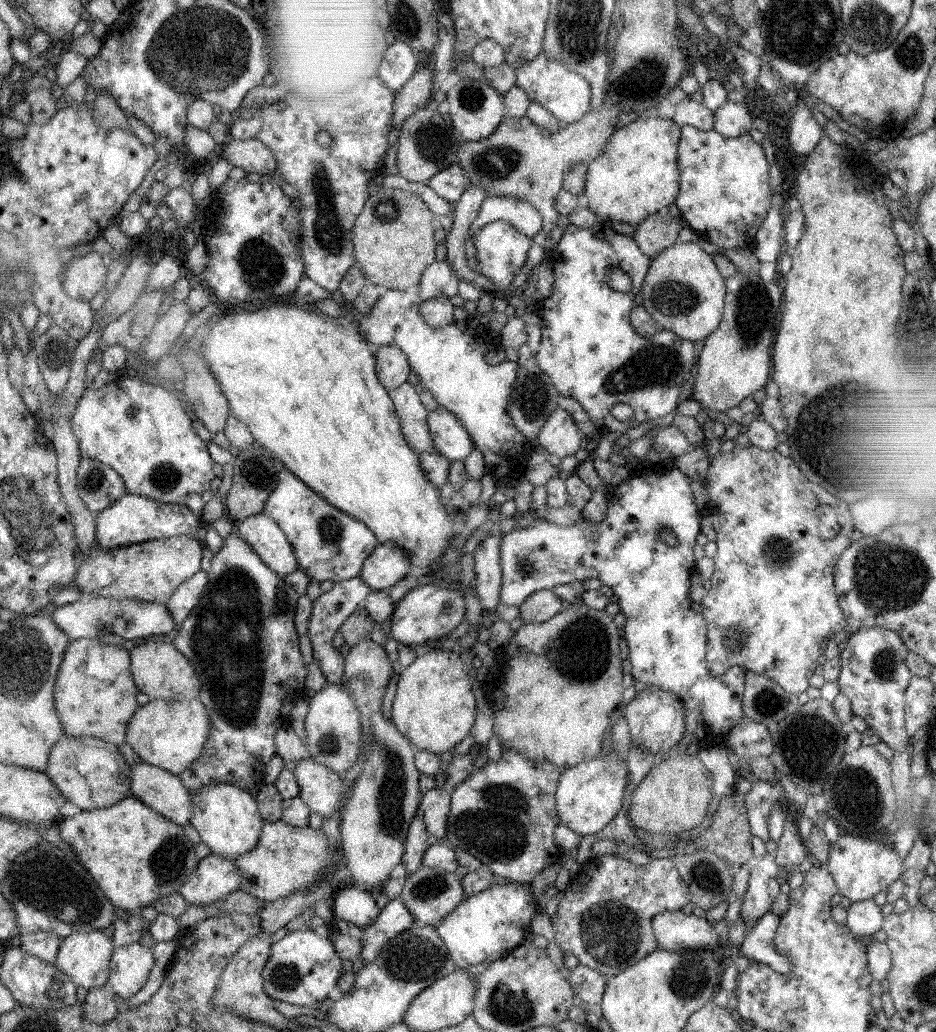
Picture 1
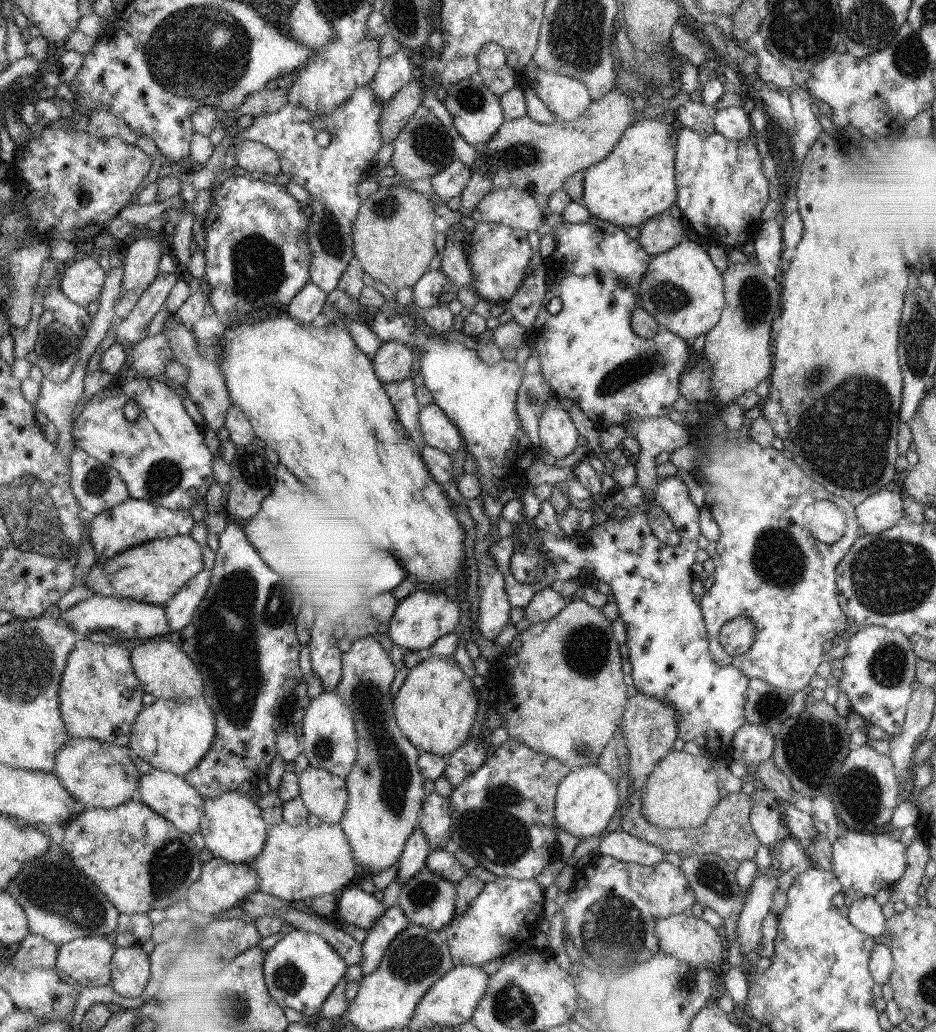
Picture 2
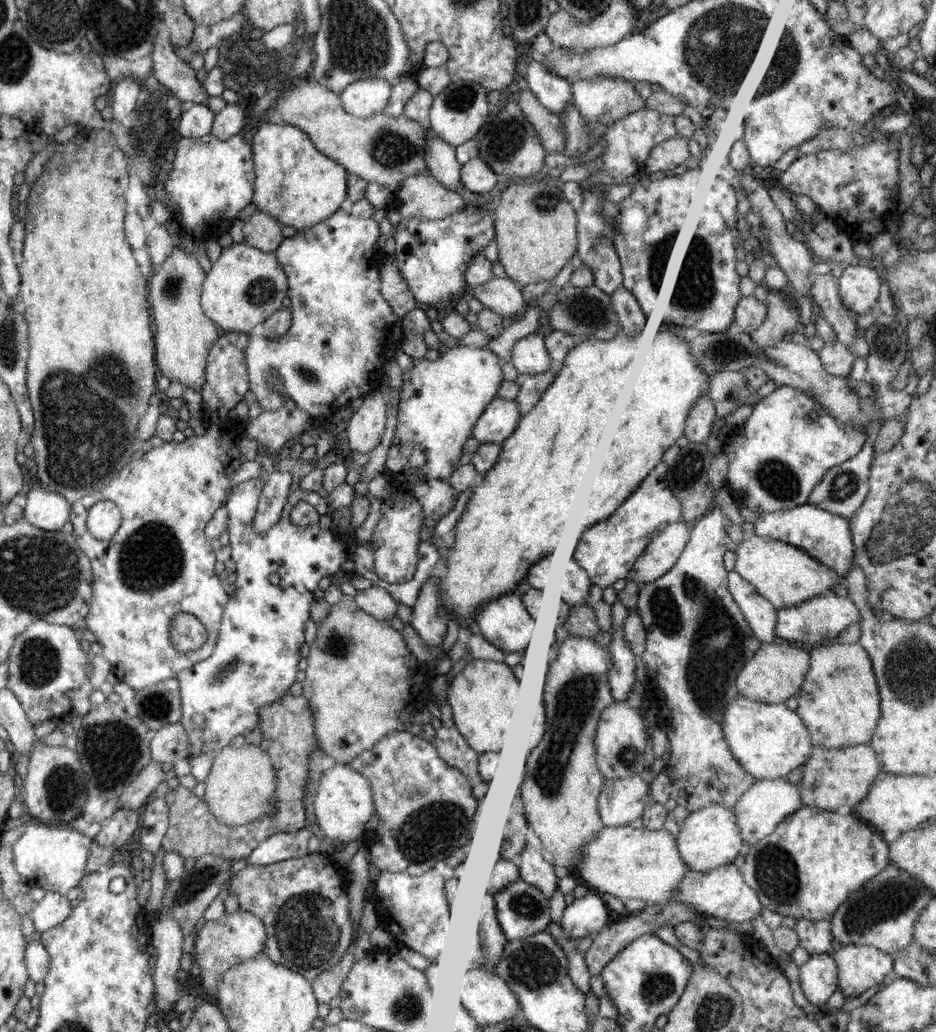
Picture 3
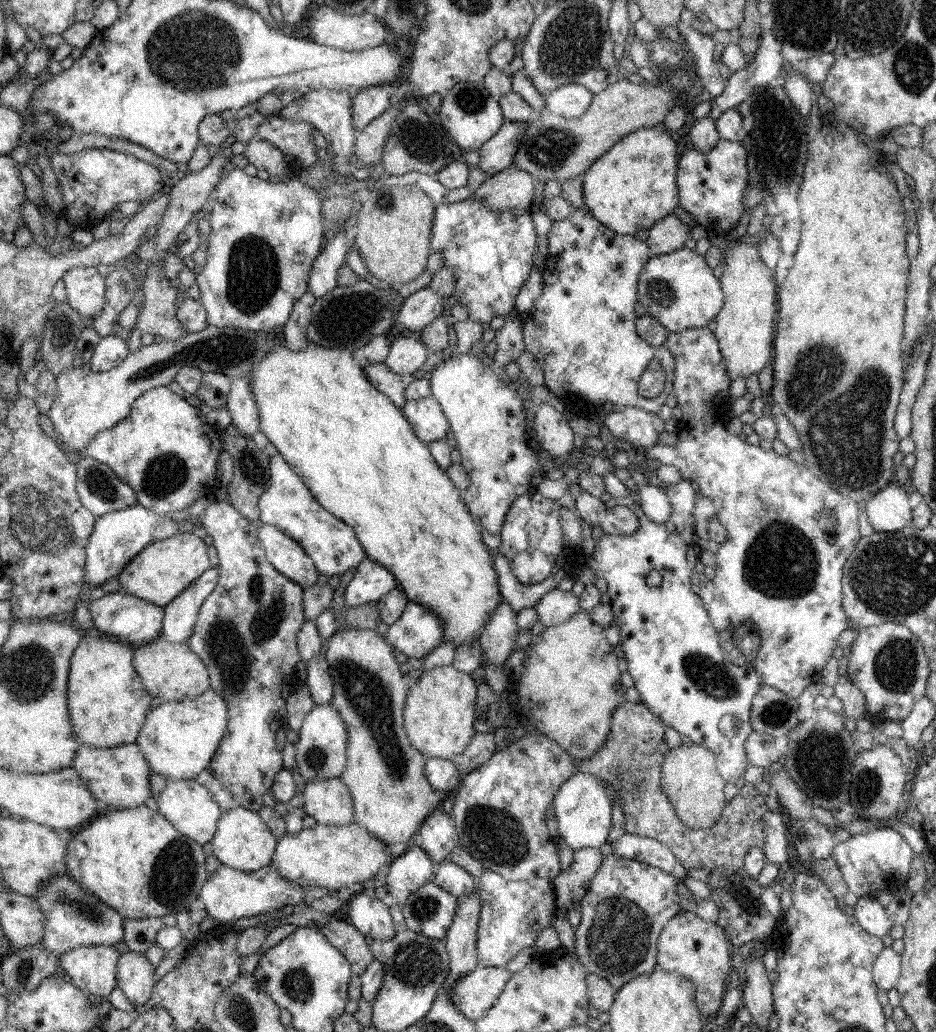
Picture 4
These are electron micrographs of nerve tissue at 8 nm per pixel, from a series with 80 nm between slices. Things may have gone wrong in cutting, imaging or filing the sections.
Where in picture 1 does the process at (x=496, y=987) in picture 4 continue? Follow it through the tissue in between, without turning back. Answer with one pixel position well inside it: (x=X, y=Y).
(x=449, y=1002)

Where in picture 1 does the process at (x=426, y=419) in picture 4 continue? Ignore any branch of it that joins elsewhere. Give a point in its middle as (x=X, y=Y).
(x=451, y=437)

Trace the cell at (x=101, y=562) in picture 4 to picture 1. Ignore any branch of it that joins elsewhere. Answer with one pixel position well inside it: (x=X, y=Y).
(x=131, y=520)

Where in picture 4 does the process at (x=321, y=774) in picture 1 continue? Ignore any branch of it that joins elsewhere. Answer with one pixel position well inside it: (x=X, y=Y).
(x=328, y=802)

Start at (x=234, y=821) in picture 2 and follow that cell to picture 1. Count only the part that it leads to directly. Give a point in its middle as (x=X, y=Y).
(x=230, y=820)

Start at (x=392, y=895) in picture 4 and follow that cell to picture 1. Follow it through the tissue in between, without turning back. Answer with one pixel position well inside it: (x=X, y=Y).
(x=420, y=839)

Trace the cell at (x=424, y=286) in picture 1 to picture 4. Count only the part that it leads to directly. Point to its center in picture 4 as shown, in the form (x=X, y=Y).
(x=421, y=308)

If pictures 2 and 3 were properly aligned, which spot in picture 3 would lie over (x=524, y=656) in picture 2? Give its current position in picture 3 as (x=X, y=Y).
(x=403, y=653)

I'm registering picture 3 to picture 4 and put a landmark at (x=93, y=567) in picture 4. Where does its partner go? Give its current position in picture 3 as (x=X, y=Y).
(x=847, y=569)

